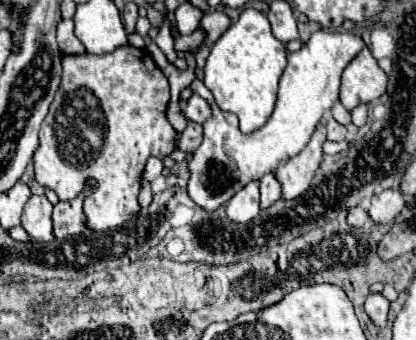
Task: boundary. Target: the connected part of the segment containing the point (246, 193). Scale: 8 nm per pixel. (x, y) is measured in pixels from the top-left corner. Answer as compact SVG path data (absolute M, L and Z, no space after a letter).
M258 182L248 184L226 206L228 218L232 222L236 222L236 224L248 224L248 222L252 222L258 216L258 212L260 212L260 204L258 204Z

